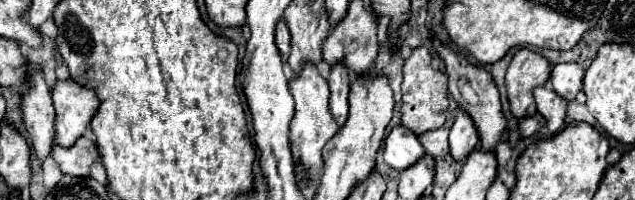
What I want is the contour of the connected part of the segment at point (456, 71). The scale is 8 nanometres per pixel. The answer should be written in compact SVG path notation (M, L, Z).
M432 37L432 43L434 43L438 55L446 63L446 73L450 77L450 83L448 83L450 95L458 101L460 109L466 109L470 113L470 117L474 117L476 129L478 129L480 139L482 139L482 149L494 151L494 147L500 141L500 135L502 135L502 131L506 127L506 119L502 115L500 95L498 95L498 89L496 89L496 83L494 83L492 75L484 67L474 67L472 63L468 63L468 59L464 55L456 53L454 49L448 49L440 39Z

